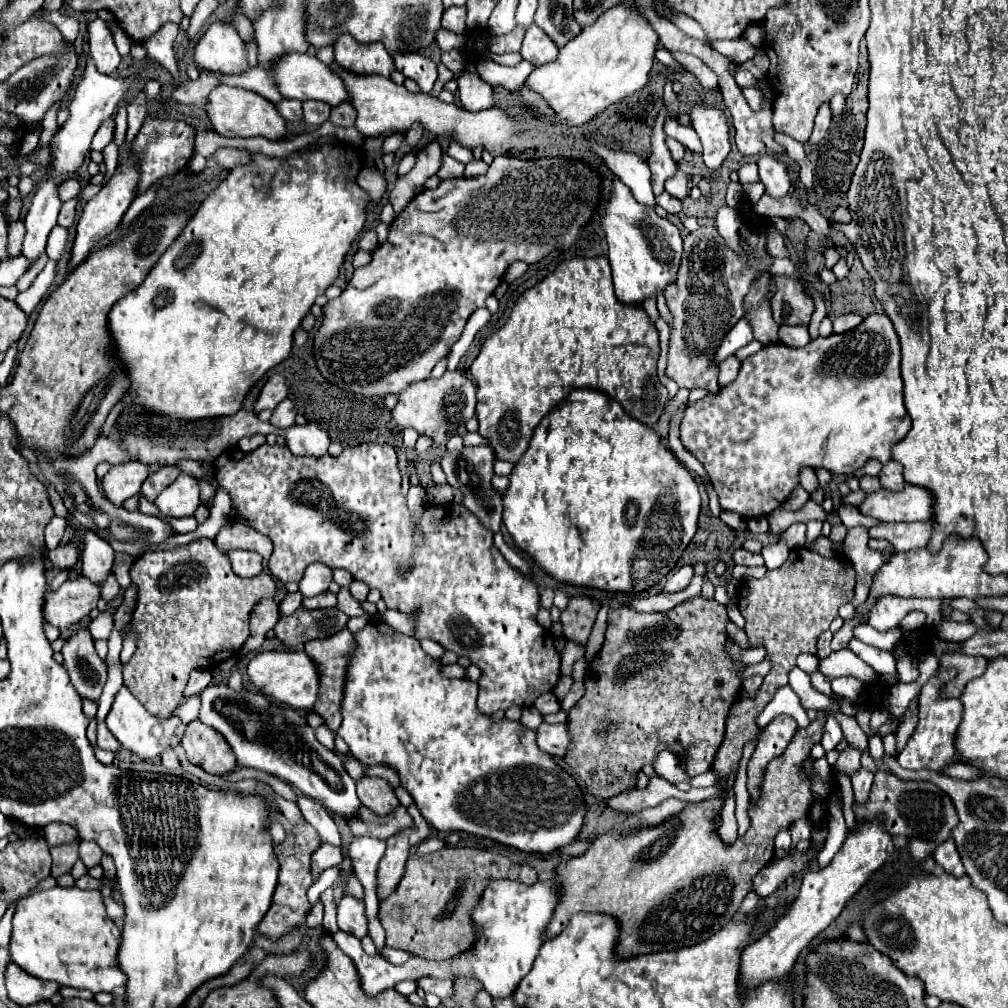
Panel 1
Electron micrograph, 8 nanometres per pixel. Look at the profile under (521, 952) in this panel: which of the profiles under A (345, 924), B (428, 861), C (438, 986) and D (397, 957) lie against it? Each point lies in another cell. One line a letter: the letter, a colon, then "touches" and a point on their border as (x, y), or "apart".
A: touches (350, 933)
B: touches (470, 918)
C: touches (435, 977)
D: touches (394, 963)

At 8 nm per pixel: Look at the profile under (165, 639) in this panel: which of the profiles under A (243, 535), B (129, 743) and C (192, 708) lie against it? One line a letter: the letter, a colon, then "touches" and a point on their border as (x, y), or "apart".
A: touches (218, 547)
B: touches (143, 705)
C: touches (177, 706)

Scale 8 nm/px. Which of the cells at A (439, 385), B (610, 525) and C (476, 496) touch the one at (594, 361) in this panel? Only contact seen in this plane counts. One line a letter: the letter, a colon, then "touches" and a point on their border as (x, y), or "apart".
A: touches (475, 393)
B: touches (567, 395)
C: touches (492, 450)

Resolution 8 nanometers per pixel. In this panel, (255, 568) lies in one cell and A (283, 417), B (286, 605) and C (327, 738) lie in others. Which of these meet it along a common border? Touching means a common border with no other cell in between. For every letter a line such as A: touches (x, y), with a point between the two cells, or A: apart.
A: apart
B: apart
C: apart

